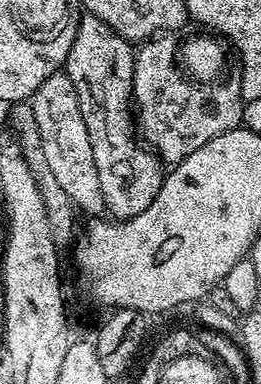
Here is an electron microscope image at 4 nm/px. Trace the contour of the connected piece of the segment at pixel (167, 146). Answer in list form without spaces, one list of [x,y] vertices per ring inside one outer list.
[[[156,34],[143,41],[135,53],[132,69],[134,120],[139,135],[168,166],[179,164],[212,140],[212,134],[210,138],[206,136],[206,124],[214,118],[212,112],[218,110],[218,100],[214,98],[218,82],[197,82],[185,71],[178,59],[178,40],[175,38],[172,34]]]

